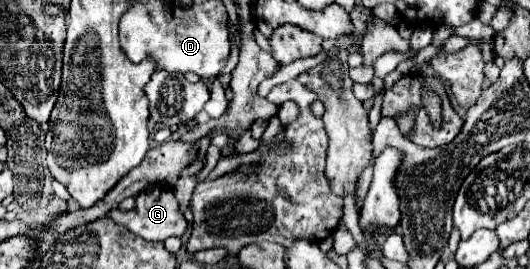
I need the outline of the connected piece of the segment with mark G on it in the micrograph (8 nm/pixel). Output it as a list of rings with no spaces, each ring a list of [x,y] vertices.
[[[152,187],[138,193],[132,211],[114,209],[110,211],[110,219],[148,241],[164,241],[172,235],[180,237],[188,225],[178,213],[178,203],[170,187]]]

